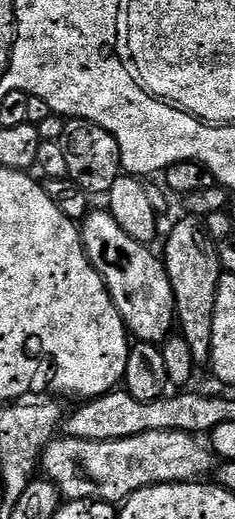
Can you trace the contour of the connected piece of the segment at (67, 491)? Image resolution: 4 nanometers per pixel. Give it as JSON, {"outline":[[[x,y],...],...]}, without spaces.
{"outline":[[[148,431],[128,439],[89,441],[58,435],[43,449],[40,469],[45,480],[51,481],[67,502],[108,501],[125,502],[145,485],[194,483],[205,473],[213,474],[216,457],[197,436],[180,431]]]}

